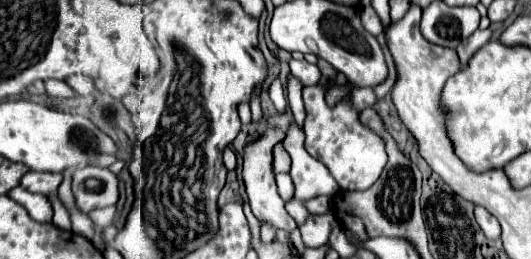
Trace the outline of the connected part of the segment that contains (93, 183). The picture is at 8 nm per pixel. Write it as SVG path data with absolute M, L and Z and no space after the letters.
M98 165L78 167L72 173L72 193L82 213L110 207L118 201L118 179L110 169Z

